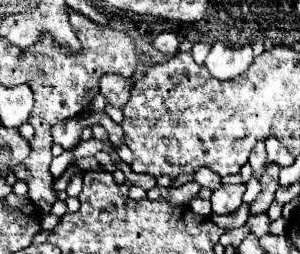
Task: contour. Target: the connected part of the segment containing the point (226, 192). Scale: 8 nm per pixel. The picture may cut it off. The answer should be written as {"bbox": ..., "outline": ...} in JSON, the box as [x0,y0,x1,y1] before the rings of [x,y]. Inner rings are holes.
{"bbox":[212,185,246,215],"outline":[[[220,185],[214,193],[212,193],[212,213],[218,215],[226,215],[236,211],[242,205],[242,195],[246,191],[246,185]]]}

